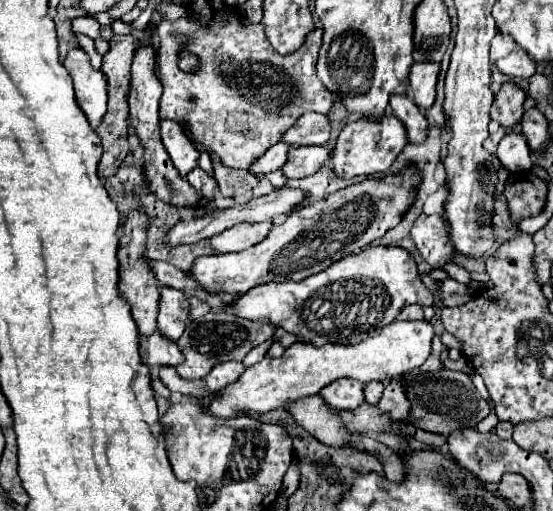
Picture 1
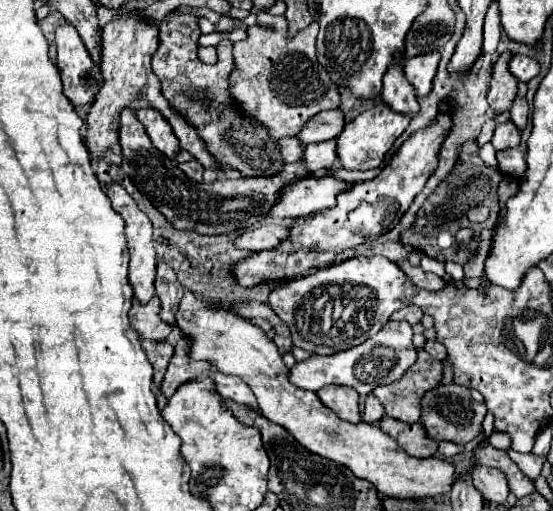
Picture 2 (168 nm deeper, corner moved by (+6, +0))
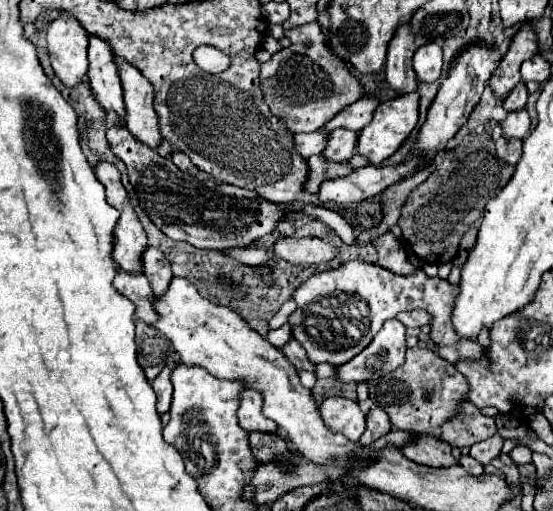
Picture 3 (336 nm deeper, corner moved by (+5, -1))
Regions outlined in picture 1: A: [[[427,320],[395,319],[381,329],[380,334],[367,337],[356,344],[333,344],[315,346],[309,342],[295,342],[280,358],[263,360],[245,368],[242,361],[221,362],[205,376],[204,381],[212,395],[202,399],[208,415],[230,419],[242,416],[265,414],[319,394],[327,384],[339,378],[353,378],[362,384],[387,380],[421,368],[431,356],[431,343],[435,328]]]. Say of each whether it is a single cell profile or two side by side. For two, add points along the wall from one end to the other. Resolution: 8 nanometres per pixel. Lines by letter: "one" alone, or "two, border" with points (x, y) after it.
A: two, border (245, 368), (233, 381), (211, 392)

